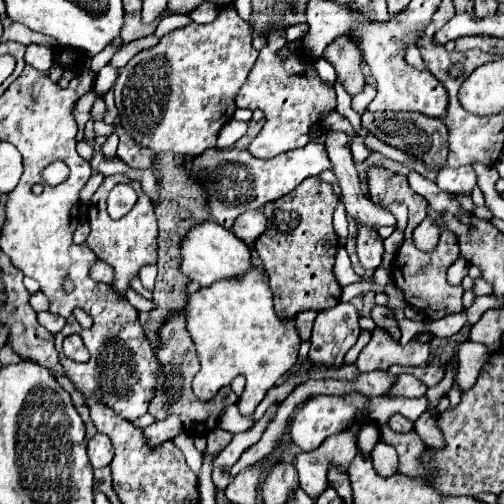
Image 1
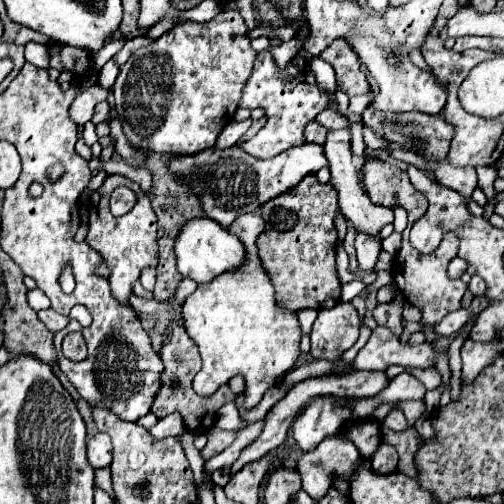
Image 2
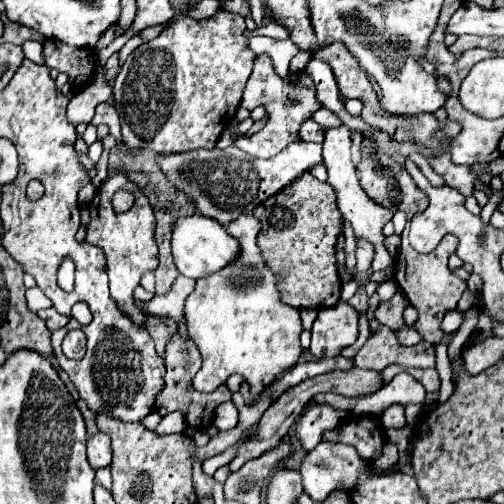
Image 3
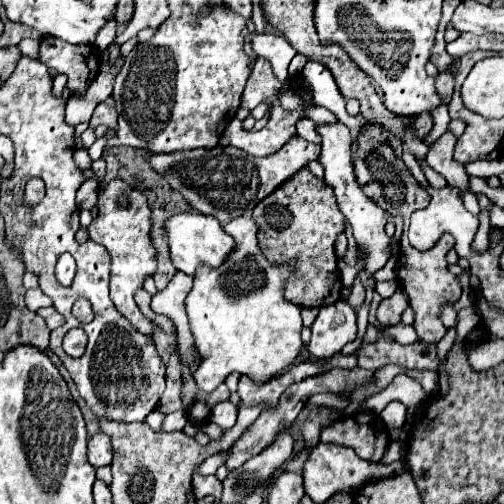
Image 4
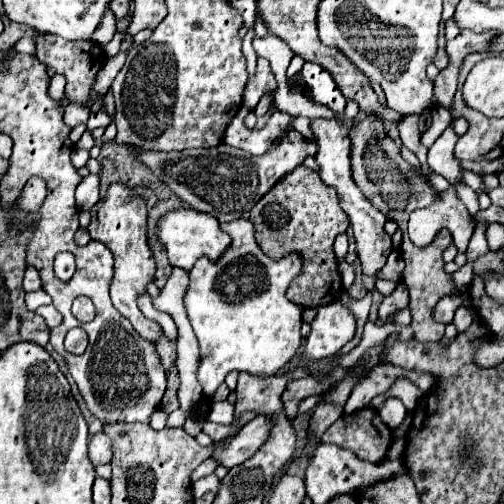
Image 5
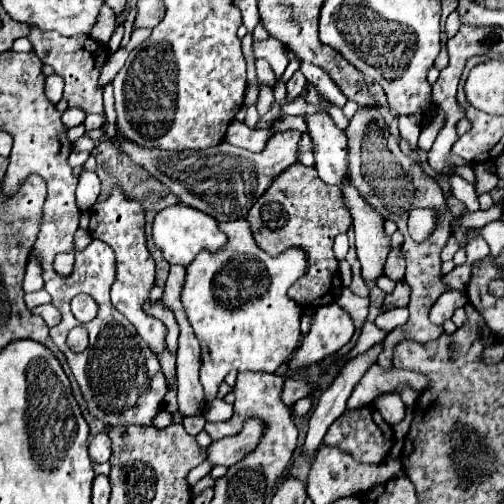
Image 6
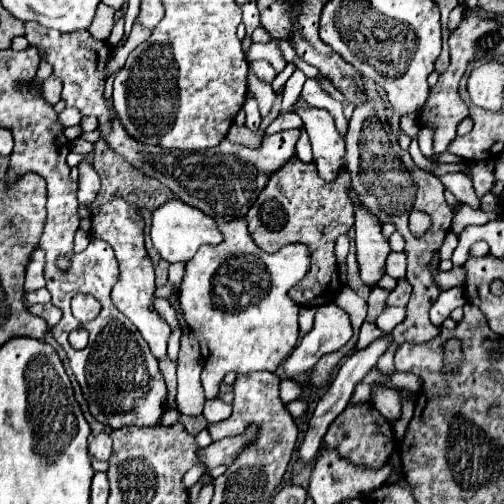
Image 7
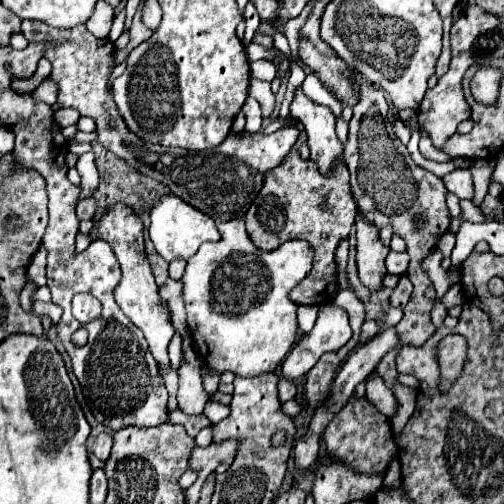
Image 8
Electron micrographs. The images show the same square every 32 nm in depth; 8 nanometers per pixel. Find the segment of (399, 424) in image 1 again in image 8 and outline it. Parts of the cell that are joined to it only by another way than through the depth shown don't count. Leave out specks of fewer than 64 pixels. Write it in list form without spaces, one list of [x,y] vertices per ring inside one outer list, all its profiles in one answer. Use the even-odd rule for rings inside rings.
[[[372,376],[368,382],[366,382],[366,400],[370,404],[374,404],[386,418],[392,418],[396,414],[396,408],[398,408],[398,402],[396,402],[396,396],[394,392],[384,384],[384,380],[380,376]]]

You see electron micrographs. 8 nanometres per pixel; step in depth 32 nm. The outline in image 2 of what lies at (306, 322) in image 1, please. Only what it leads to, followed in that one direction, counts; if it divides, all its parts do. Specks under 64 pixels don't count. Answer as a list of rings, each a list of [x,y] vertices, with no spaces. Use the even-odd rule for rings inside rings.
[[[300,310],[298,312],[298,322],[300,322],[300,326],[302,326],[302,334],[310,334],[310,330],[312,330],[312,324],[314,324],[314,320],[316,320],[316,310]]]

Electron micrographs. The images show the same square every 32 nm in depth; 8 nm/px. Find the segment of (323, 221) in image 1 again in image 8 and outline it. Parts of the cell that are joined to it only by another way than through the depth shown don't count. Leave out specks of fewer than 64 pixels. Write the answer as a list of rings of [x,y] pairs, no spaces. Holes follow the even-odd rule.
[[[298,148],[292,150],[292,156],[268,172],[264,180],[264,188],[256,196],[252,208],[246,212],[246,228],[252,242],[264,250],[272,252],[282,242],[292,238],[306,240],[314,250],[314,264],[310,274],[290,290],[290,300],[304,306],[328,304],[338,294],[338,272],[334,262],[336,246],[342,238],[348,238],[348,232],[356,218],[356,202],[350,196],[350,174],[346,164],[340,160],[332,170],[332,176],[320,176],[316,164],[312,160],[302,160]],[[326,202],[326,208],[320,204]]]

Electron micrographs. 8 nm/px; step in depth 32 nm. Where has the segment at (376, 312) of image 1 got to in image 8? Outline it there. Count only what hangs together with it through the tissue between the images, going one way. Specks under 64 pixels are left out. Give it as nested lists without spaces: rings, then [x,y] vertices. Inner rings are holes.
[[[402,276],[398,286],[390,294],[390,306],[406,306],[410,294],[412,294],[412,284],[406,282],[406,276]]]

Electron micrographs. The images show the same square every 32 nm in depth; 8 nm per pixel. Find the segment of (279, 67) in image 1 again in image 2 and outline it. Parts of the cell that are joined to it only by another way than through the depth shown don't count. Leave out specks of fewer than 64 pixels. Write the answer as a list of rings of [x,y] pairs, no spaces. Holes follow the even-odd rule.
[[[268,50],[260,52],[254,64],[250,78],[242,88],[242,98],[238,102],[242,108],[264,108],[266,112],[266,126],[252,138],[248,144],[242,146],[254,158],[272,158],[292,146],[302,146],[306,142],[304,126],[316,118],[318,112],[330,106],[328,94],[316,84],[310,66],[298,66],[288,62],[286,68],[278,68],[272,54]]]

